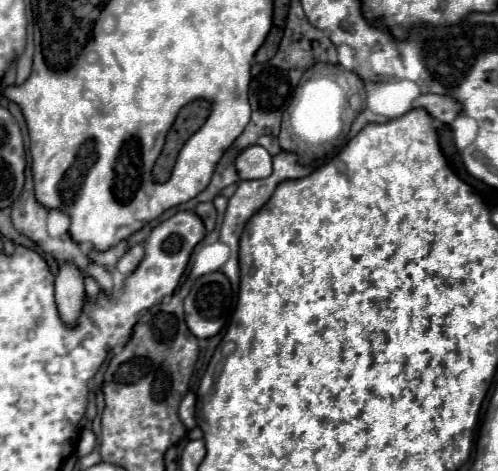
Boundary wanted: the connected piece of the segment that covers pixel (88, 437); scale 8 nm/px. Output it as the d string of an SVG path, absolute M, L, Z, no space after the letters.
M84 429L78 439L78 455L88 455L96 447L96 435L90 429Z

